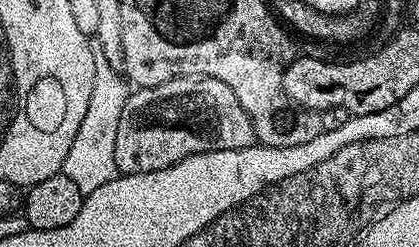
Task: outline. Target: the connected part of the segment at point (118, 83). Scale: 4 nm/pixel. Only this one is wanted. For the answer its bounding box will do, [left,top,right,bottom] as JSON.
[62,36,129,195]

